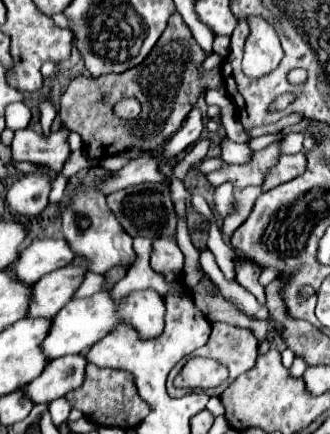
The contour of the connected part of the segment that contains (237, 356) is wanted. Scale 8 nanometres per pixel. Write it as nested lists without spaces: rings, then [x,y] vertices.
[[[215,322],[209,342],[205,346],[201,346],[199,350],[195,350],[193,354],[183,358],[171,370],[169,380],[167,380],[167,392],[171,396],[179,396],[179,390],[175,390],[171,378],[175,378],[186,362],[195,356],[213,358],[213,360],[221,362],[229,370],[229,378],[225,380],[225,384],[221,384],[221,388],[207,390],[207,394],[219,396],[237,376],[245,374],[247,370],[251,370],[255,366],[255,360],[257,360],[257,340],[255,340],[255,336],[249,330],[241,330],[241,328],[233,328],[229,324]]]

